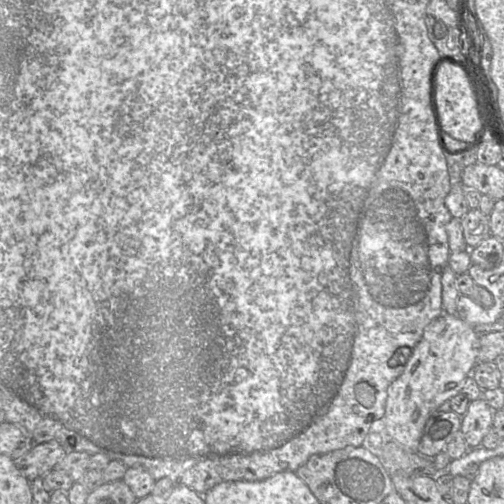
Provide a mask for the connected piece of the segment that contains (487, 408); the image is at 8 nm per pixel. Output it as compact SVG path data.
M482 397L471 401L467 413L462 417L461 431L469 448L482 445L487 432L493 427L496 410Z

